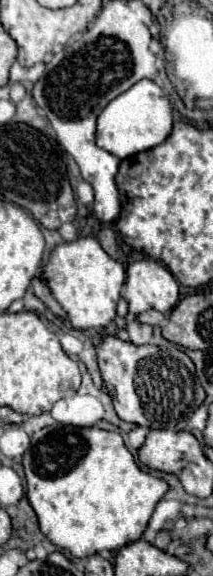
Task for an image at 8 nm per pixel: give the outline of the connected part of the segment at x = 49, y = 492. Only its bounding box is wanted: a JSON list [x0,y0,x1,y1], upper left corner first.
[23,423,169,557]

